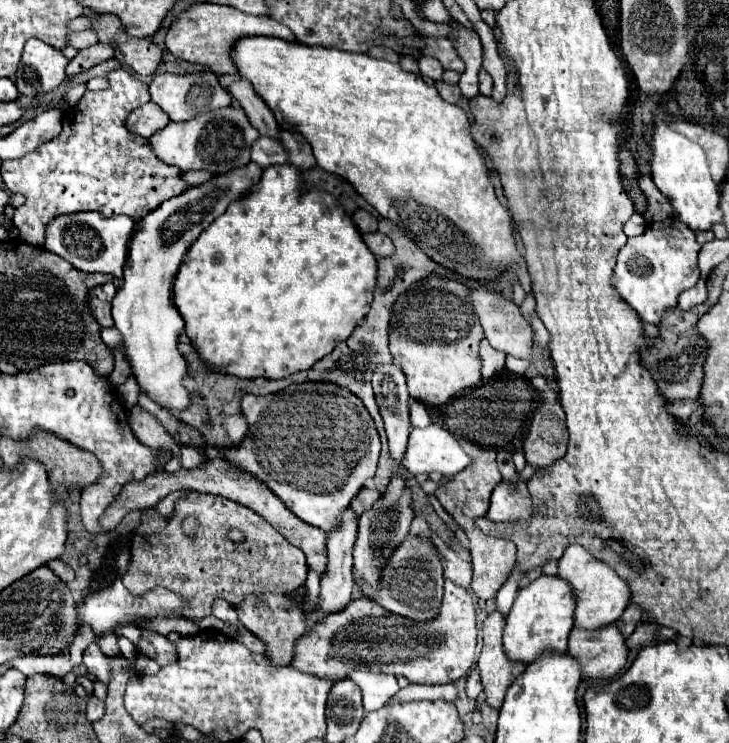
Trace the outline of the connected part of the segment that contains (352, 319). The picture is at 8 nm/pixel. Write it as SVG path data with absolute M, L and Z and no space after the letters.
M275 164L265 168L261 182L243 198L239 198L237 202L231 202L227 212L209 224L209 228L195 240L195 244L189 248L189 252L181 260L181 268L177 270L177 276L175 276L173 300L181 318L185 320L185 334L189 336L191 346L195 348L195 352L207 366L213 366L215 372L225 372L237 378L261 376L269 380L279 380L301 370L309 370L317 360L331 354L331 350L339 342L343 342L369 312L369 302L373 298L373 288L377 282L375 256L361 240L361 234L357 232L351 218L345 214L343 206L337 202L335 196L327 192L319 192L319 190L301 192L299 182L301 182L301 176L289 164Z

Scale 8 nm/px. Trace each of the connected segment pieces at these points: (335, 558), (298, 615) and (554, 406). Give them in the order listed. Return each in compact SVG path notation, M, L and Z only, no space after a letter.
M347 508L341 516L339 516L339 526L331 530L329 540L327 540L327 550L329 550L329 568L321 578L321 594L319 594L319 608L313 612L309 626L315 624L317 620L321 620L323 614L331 614L337 610L343 610L349 600L351 600L351 590L353 590L353 544L355 544L355 536L357 536L357 514Z
M269 592L267 598L269 598L269 602L263 602L263 598L247 598L243 602L243 606L237 608L237 614L239 614L239 622L247 630L251 630L259 640L265 642L265 646L267 646L265 656L271 660L271 664L275 668L281 668L291 662L293 646L295 646L297 638L301 634L305 634L305 630L307 630L307 618L305 618L305 612L297 606L297 602L291 600L289 596Z
M535 376L531 384L543 392L545 400L532 416L529 434L524 439L523 453L526 461L535 468L545 468L567 452L567 426L565 412L555 394L545 390L545 380Z

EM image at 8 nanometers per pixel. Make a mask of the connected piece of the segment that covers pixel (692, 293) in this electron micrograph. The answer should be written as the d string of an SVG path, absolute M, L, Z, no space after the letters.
M699 280L693 288L689 288L689 290L685 290L685 292L679 294L679 304L677 304L677 306L679 306L681 310L691 310L693 306L705 302L705 298L707 298L705 280Z

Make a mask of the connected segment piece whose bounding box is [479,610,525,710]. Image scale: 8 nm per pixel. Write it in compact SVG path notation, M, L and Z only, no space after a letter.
M497 610L487 616L483 624L483 650L479 656L479 672L487 694L487 704L495 710L501 708L507 688L525 670L525 664L511 662L505 656L501 644L503 626L505 626L505 618Z

